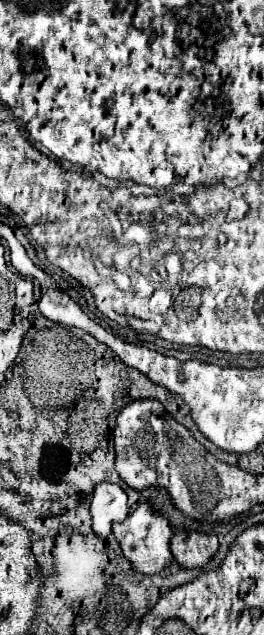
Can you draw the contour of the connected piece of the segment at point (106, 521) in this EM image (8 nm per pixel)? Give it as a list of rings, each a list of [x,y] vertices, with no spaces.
[[[100,483],[92,493],[92,529],[98,537],[108,537],[116,523],[122,523],[128,515],[128,495],[116,483]]]

